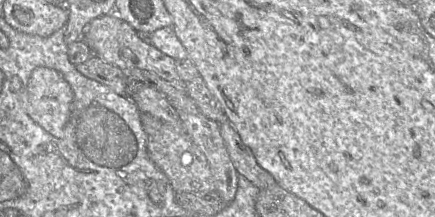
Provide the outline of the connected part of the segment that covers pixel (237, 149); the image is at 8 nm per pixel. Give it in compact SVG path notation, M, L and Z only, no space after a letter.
M229 121L220 124L220 132L236 171L259 189L277 184L274 177L257 162L251 149L246 146Z

